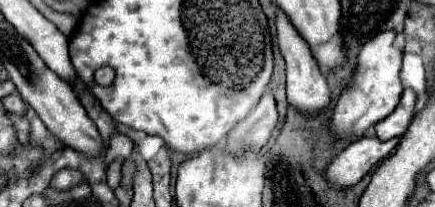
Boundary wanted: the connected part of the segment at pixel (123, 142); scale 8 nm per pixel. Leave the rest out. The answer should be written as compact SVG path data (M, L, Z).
M115 135L107 153L105 153L105 165L109 167L115 159L125 161L131 155L131 149L133 149L133 141L127 135Z

